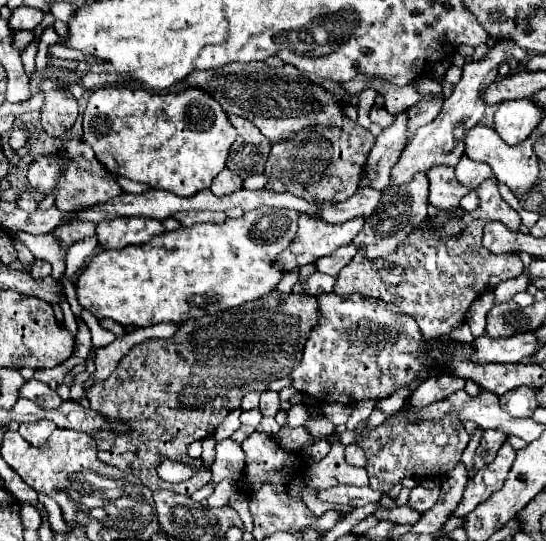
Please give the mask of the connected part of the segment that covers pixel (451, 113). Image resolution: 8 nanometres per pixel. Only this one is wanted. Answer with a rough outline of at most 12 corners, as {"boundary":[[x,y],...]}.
{"boundary":[[498,39],[462,79],[438,117],[418,129],[392,167],[390,185],[434,165],[456,167],[464,141],[486,109],[498,67],[526,56]]}

